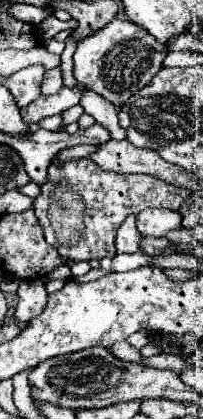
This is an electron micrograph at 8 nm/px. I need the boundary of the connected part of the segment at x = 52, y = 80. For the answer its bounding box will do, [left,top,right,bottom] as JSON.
[42,67,62,95]

